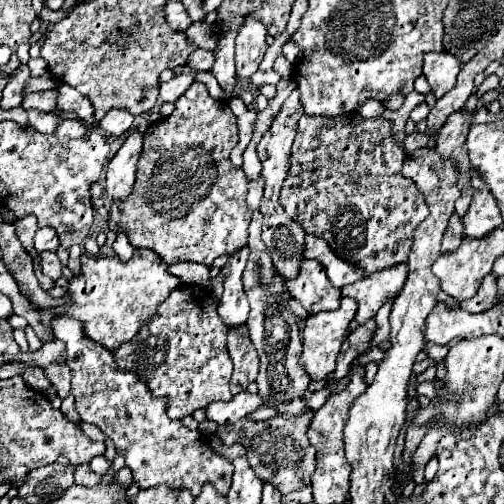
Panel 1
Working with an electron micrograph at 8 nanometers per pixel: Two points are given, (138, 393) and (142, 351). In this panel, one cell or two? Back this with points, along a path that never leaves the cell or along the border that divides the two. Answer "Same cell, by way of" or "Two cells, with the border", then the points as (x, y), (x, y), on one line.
Two cells, with the border (113, 352), (116, 365), (120, 371), (135, 373), (147, 385), (147, 388), (149, 388), (150, 393), (154, 397), (167, 398), (166, 413), (170, 417)

